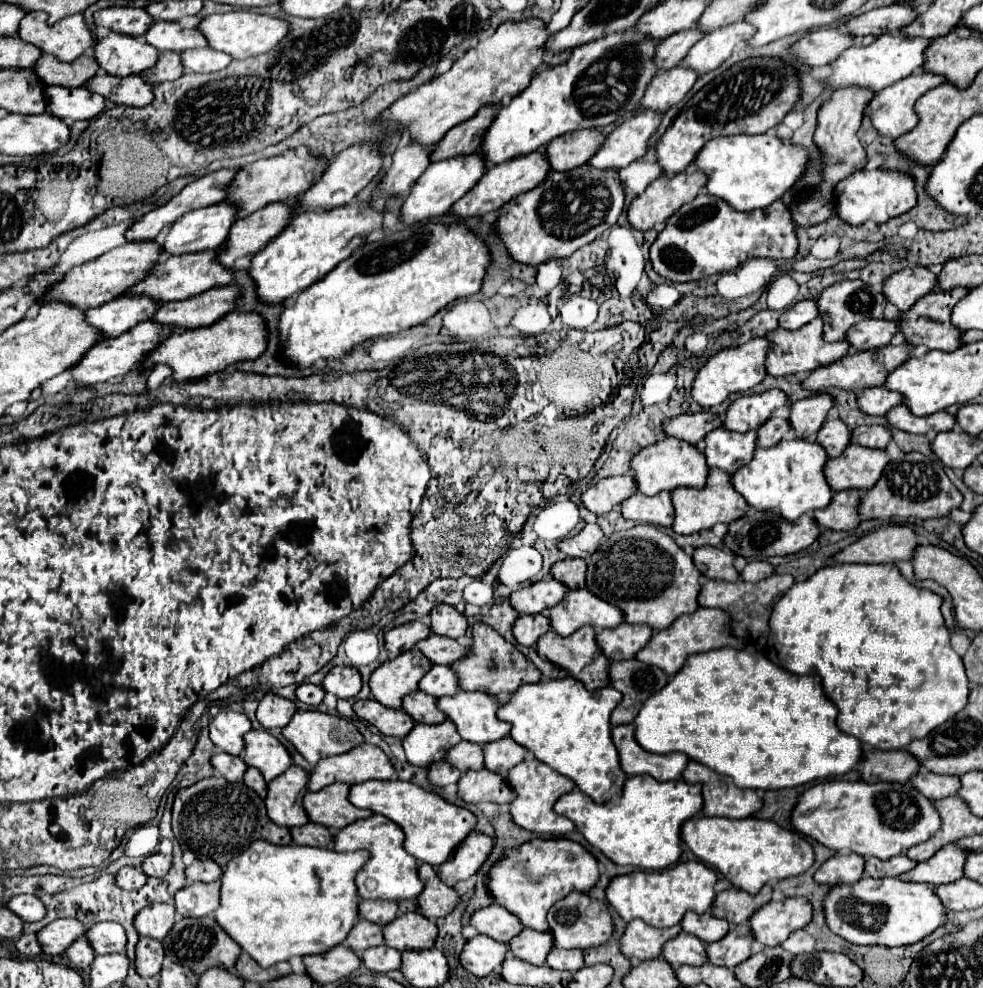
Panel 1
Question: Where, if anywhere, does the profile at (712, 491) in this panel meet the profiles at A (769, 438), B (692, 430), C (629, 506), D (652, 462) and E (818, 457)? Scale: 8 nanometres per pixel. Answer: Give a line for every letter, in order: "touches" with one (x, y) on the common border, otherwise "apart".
A: apart
B: apart
C: touches (673, 508)
D: touches (693, 487)
E: touches (737, 491)

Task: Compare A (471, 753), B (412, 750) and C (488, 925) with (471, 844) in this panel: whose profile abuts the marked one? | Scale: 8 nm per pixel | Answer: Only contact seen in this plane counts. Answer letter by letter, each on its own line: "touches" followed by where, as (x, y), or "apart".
A: apart
B: apart
C: apart

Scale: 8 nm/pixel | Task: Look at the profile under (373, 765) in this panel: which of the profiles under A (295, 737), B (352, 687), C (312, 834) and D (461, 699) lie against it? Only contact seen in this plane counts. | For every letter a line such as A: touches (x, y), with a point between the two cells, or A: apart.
A: touches (339, 754)
B: apart
C: apart
D: apart

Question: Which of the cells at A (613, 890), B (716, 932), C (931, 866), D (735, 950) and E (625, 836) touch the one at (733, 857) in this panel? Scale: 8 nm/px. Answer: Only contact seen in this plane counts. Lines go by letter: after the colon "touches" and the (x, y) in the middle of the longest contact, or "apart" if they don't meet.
A: touches (710, 866)
B: apart
C: apart
D: apart
E: touches (681, 826)

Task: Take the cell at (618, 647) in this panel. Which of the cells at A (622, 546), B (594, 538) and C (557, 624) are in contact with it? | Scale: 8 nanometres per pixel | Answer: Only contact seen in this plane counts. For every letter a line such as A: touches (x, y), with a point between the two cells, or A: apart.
A: touches (639, 623)
B: apart
C: touches (610, 627)

